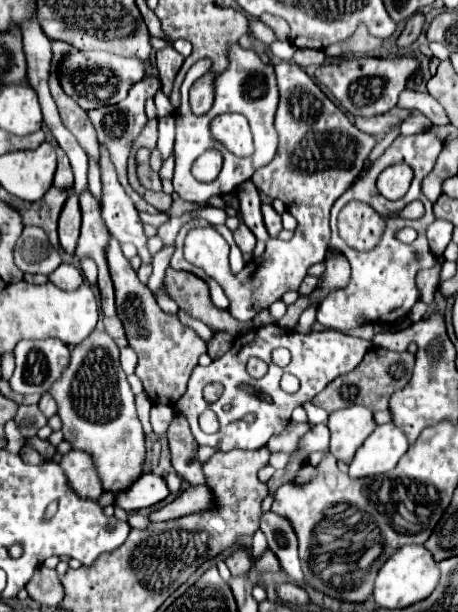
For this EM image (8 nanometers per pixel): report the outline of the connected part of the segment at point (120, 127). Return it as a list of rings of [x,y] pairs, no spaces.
[[[146,77],[146,79],[142,79],[142,83],[136,83],[136,85],[130,89],[130,95],[128,95],[122,103],[118,103],[118,105],[108,105],[108,107],[100,107],[100,109],[94,109],[94,111],[88,113],[92,125],[94,125],[96,133],[98,133],[98,143],[100,143],[102,147],[106,147],[108,153],[110,153],[110,159],[112,159],[112,163],[114,163],[114,167],[116,167],[120,185],[122,185],[124,191],[134,199],[135,207],[139,212],[147,212],[150,214],[156,213],[157,210],[146,203],[142,197],[138,197],[138,195],[134,193],[134,189],[128,185],[128,179],[126,179],[126,163],[128,163],[128,155],[130,155],[132,143],[136,141],[136,137],[142,133],[142,129],[144,129],[146,123],[148,123],[148,117],[146,117],[146,113],[144,113],[144,101],[146,101],[148,97],[154,97],[154,93],[156,93],[158,89],[160,89],[160,83],[158,83],[156,79],[148,79],[148,77]]]

